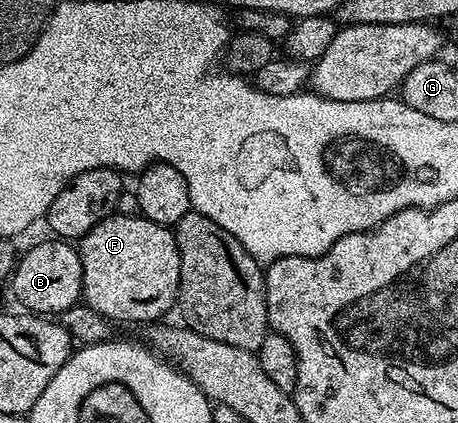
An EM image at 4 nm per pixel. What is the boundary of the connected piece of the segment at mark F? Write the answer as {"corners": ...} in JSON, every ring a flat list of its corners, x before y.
{"corners":[[117,213,102,219,80,240,82,256,82,299,89,310,104,318,122,323,149,325,161,320,178,302,180,285,180,253,169,226,143,219,141,214,122,216]]}

